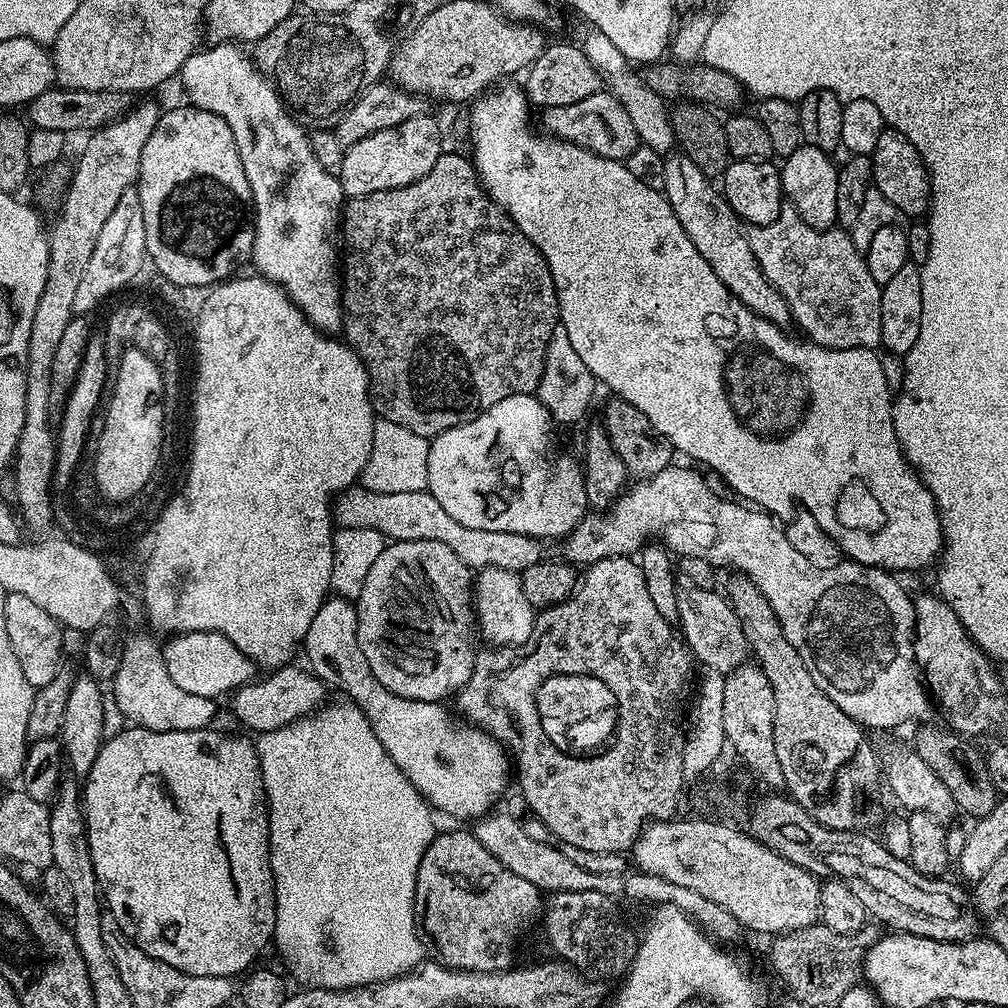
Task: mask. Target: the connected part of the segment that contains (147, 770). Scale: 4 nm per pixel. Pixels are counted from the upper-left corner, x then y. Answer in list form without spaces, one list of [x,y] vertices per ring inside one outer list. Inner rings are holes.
[[[128,726],[117,736],[109,735],[98,750],[94,766],[82,781],[82,803],[96,882],[100,885],[106,911],[114,914],[120,929],[140,949],[150,954],[150,958],[158,958],[158,962],[166,962],[166,966],[174,966],[174,970],[182,970],[182,974],[236,978],[257,963],[255,960],[259,958],[260,951],[267,944],[269,947],[276,931],[276,891],[268,853],[268,800],[264,797],[260,755],[256,752],[255,743],[240,736],[223,736],[214,729],[209,726],[198,730],[152,732],[148,728]]]

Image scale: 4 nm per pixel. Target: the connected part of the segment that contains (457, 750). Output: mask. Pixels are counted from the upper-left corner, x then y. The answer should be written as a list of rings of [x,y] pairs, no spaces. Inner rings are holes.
[[[330,596],[325,599],[304,635],[302,652],[306,654],[305,663],[309,671],[315,673],[329,689],[334,688],[344,694],[347,693],[347,699],[364,711],[364,717],[370,722],[378,742],[382,742],[398,770],[404,772],[404,777],[424,795],[425,800],[437,813],[445,812],[456,820],[472,822],[489,815],[495,809],[492,807],[495,806],[496,799],[503,794],[508,780],[510,784],[510,756],[504,745],[491,731],[478,728],[471,722],[461,722],[455,715],[452,717],[443,708],[445,706],[443,703],[435,700],[402,698],[386,690],[386,686],[382,686],[382,682],[374,678],[366,662],[366,654],[362,654],[362,646],[357,638],[356,608],[347,597]]]

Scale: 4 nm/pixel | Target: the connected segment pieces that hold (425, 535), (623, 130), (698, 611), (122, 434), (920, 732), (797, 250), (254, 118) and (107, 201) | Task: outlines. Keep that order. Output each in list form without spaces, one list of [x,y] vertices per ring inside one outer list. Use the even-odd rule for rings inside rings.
[[[353,486],[335,497],[332,506],[335,523],[342,528],[377,528],[389,541],[397,540],[433,540],[442,542],[462,558],[462,562],[473,570],[481,568],[502,568],[514,573],[541,563],[541,541],[535,536],[510,534],[502,530],[470,530],[470,526],[462,526],[455,518],[450,518],[442,506],[438,506],[438,498],[428,491],[399,492],[386,494],[375,492],[363,486]]]
[[[601,90],[590,94],[590,98],[582,98],[582,102],[574,102],[570,106],[554,106],[543,109],[543,131],[558,140],[569,140],[572,144],[590,150],[595,156],[607,160],[627,161],[628,155],[635,148],[641,147],[638,134],[630,122],[630,114],[626,114],[626,106],[618,102],[611,92]]]
[[[685,587],[678,598],[680,622],[678,631],[688,651],[697,661],[700,660],[709,672],[727,674],[741,668],[749,659],[750,649],[746,634],[742,634],[742,622],[734,614],[732,605],[719,591],[710,588]]]
[[[128,346],[121,356],[114,398],[106,410],[108,428],[103,428],[93,468],[96,476],[100,476],[100,488],[104,488],[108,496],[128,496],[131,492],[136,492],[136,488],[140,488],[140,484],[148,480],[152,464],[156,464],[156,444],[160,444],[160,400],[156,400],[156,392],[160,392],[160,376],[156,376],[156,363],[146,352],[136,347]]]
[[[932,722],[925,723],[916,732],[916,744],[914,750],[942,778],[942,783],[954,794],[954,802],[961,813],[964,812],[971,818],[979,818],[990,814],[994,810],[998,799],[998,791],[991,781],[990,772],[987,770],[985,753],[975,748],[971,739],[965,738],[947,727],[935,728]],[[948,731],[948,732],[947,732]]]
[[[785,206],[780,209],[780,217],[774,222],[770,222],[761,228],[752,226],[747,229],[746,235],[750,242],[750,250],[754,250],[754,258],[758,262],[758,266],[762,270],[765,278],[774,285],[778,290],[778,294],[782,294],[782,298],[786,298],[788,308],[792,312],[792,320],[801,328],[803,335],[811,340],[814,344],[821,344],[824,348],[871,348],[875,349],[880,344],[882,338],[882,286],[878,282],[874,282],[874,277],[870,274],[870,270],[864,261],[864,253],[861,249],[854,246],[851,235],[845,229],[839,226],[831,228],[815,228],[806,223],[796,209],[791,206]]]
[[[216,42],[203,52],[197,50],[192,53],[189,60],[180,67],[179,83],[184,83],[184,92],[189,96],[191,107],[210,110],[210,114],[218,114],[230,126],[230,134],[234,134],[234,142],[238,146],[238,154],[242,158],[242,170],[246,170],[246,182],[250,182],[252,191],[252,205],[256,211],[256,233],[254,234],[254,246],[250,257],[251,263],[256,263],[255,271],[265,280],[274,282],[284,293],[300,307],[301,312],[307,316],[308,321],[314,327],[325,334],[336,334],[344,326],[344,310],[342,307],[342,268],[338,263],[338,233],[342,228],[342,209],[346,203],[346,197],[337,177],[330,175],[314,158],[314,150],[310,150],[305,129],[300,129],[301,121],[286,107],[281,95],[276,91],[276,85],[265,73],[256,67],[253,57],[243,52],[241,45],[236,42]]]
[[[148,100],[145,104],[133,103],[132,107],[122,118],[110,122],[104,128],[98,128],[87,137],[88,145],[80,156],[80,161],[74,164],[72,180],[68,183],[68,190],[62,197],[64,205],[60,208],[60,217],[56,225],[51,225],[48,259],[48,273],[46,286],[42,286],[42,298],[38,298],[38,310],[34,310],[34,326],[30,326],[30,346],[28,347],[28,373],[26,374],[26,422],[22,426],[22,434],[16,447],[14,457],[14,472],[16,468],[16,500],[19,515],[23,523],[28,524],[34,531],[40,532],[43,528],[53,527],[52,509],[54,507],[53,472],[56,462],[57,433],[54,431],[54,420],[50,415],[50,370],[54,363],[54,354],[58,341],[62,338],[66,326],[70,326],[74,315],[74,297],[78,290],[78,282],[82,282],[82,274],[86,274],[86,265],[90,263],[90,254],[94,254],[94,245],[98,242],[98,234],[106,218],[114,211],[118,198],[126,194],[126,190],[133,187],[140,179],[140,163],[142,149],[154,134],[154,126],[158,126],[162,108],[154,101]]]

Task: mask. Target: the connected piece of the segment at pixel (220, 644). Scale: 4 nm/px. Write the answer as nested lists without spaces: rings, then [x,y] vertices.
[[[194,631],[177,633],[169,637],[166,644],[163,645],[162,654],[163,660],[166,662],[167,673],[173,679],[176,686],[188,694],[197,694],[199,697],[208,699],[220,698],[220,695],[227,695],[235,691],[241,684],[247,683],[253,679],[256,671],[256,666],[253,661],[244,656],[240,650],[225,635],[221,632],[214,631]]]

